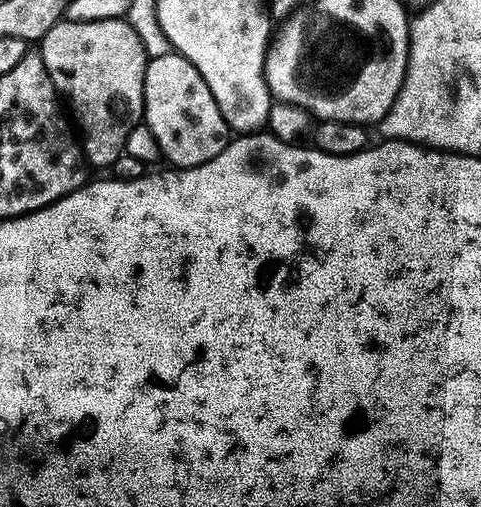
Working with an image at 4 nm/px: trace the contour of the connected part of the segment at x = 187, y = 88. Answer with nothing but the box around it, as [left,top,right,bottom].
[142,52,229,168]

